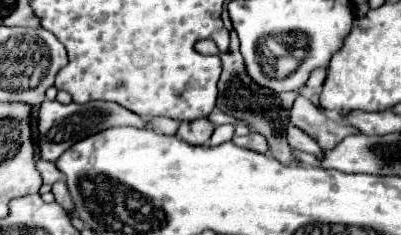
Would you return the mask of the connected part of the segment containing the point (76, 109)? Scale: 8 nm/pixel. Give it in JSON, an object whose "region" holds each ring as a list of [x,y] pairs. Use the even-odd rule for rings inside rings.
{"region":[[[44,100],[40,104],[40,116],[38,116],[38,132],[40,132],[40,152],[44,160],[58,160],[72,144],[78,140],[84,140],[86,136],[92,136],[96,132],[102,132],[112,126],[138,126],[146,128],[148,120],[126,110],[124,106],[116,102],[88,102],[88,104],[60,104],[58,100]]]}

